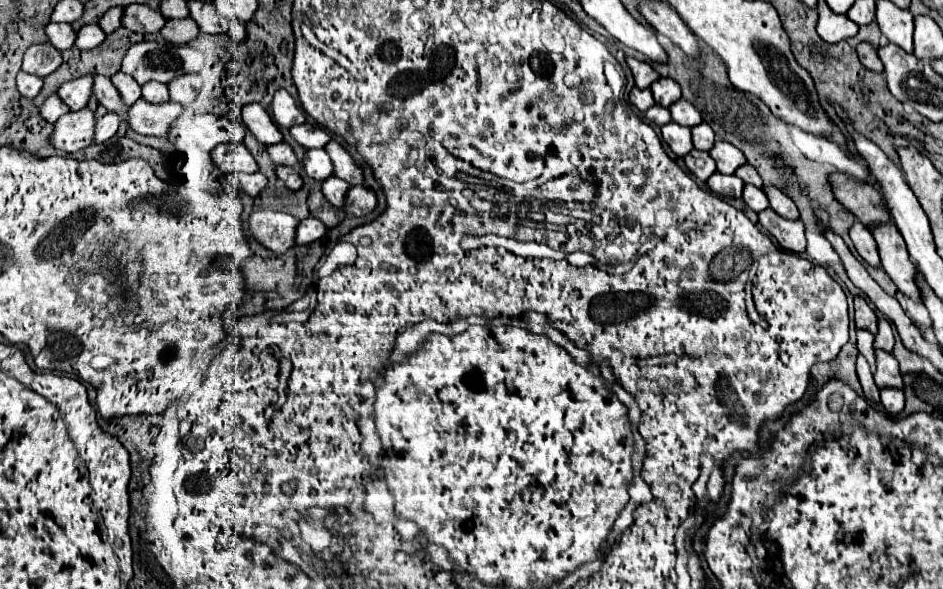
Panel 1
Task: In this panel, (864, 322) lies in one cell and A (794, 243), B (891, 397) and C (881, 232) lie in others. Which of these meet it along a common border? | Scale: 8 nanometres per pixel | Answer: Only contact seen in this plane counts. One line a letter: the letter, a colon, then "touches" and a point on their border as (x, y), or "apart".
A: apart
B: apart
C: apart

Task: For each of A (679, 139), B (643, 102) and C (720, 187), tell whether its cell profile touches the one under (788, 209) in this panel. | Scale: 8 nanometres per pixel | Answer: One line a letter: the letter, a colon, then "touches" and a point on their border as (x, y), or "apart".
A: apart
B: apart
C: apart

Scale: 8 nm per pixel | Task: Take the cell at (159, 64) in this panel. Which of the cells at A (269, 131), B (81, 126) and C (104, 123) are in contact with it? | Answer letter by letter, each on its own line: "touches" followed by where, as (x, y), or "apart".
A: apart
B: apart
C: apart

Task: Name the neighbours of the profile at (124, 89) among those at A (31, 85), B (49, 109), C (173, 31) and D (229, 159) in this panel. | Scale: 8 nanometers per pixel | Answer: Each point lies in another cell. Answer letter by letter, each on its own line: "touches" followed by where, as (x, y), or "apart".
A: apart
B: apart
C: apart
D: apart

